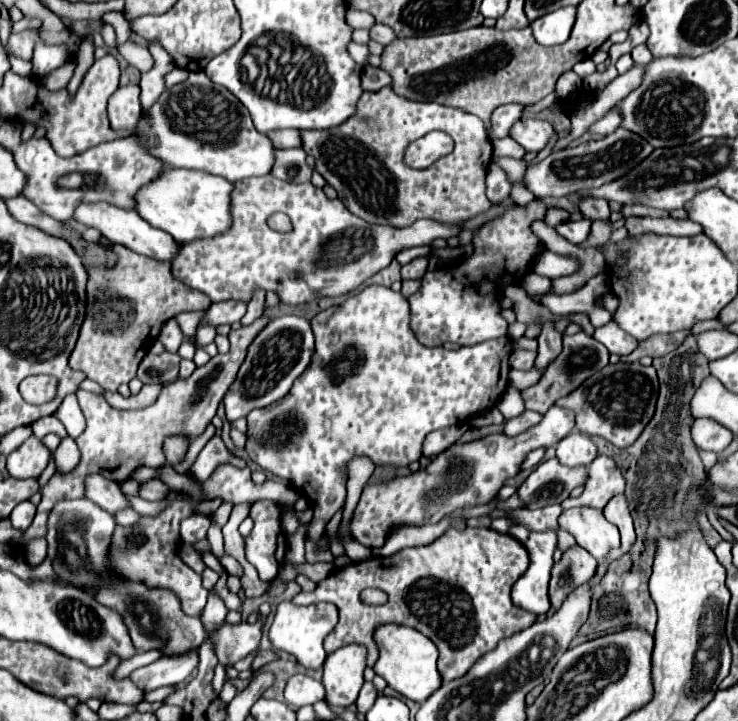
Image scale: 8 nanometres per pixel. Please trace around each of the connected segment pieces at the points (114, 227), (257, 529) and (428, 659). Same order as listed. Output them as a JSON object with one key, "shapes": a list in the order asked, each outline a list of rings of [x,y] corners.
{"shapes":[[[[94,202],[94,204],[80,204],[76,208],[76,214],[72,216],[76,222],[82,222],[84,226],[96,228],[102,236],[106,236],[112,242],[118,242],[138,254],[144,254],[148,258],[154,260],[172,260],[178,252],[178,244],[174,242],[174,238],[170,234],[164,234],[158,228],[152,228],[146,220],[140,218],[140,214],[136,210],[124,210],[106,202]]],[[[270,500],[254,502],[250,508],[254,528],[246,538],[246,558],[256,566],[260,580],[270,582],[286,556],[286,534],[280,522],[280,504]]],[[[378,626],[374,630],[374,642],[380,650],[380,658],[374,666],[374,672],[382,676],[390,688],[406,696],[408,700],[424,702],[432,692],[436,692],[442,684],[442,678],[438,674],[438,648],[420,632],[408,628],[408,626]]]]}

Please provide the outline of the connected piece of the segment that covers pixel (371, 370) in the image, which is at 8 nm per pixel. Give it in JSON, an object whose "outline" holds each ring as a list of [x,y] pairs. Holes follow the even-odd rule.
{"outline":[[[378,284],[366,286],[358,294],[348,296],[340,306],[318,314],[312,318],[316,352],[308,370],[296,378],[282,400],[266,408],[254,409],[246,418],[248,456],[264,470],[288,480],[300,494],[304,494],[306,488],[306,498],[314,506],[314,518],[306,532],[312,542],[322,536],[330,518],[344,506],[346,478],[340,476],[340,470],[346,468],[346,462],[352,456],[368,456],[376,466],[408,466],[410,462],[420,460],[422,442],[428,432],[462,424],[476,412],[486,412],[508,386],[508,358],[512,354],[508,338],[464,346],[454,352],[448,352],[446,348],[426,348],[416,342],[416,336],[408,326],[408,318],[408,300]],[[286,422],[294,424],[296,432],[288,442],[274,440],[274,430]]]}

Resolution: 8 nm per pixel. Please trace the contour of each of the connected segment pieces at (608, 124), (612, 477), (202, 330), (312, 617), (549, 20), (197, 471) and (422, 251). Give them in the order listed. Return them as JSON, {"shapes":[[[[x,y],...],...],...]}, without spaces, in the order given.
{"shapes":[[[[608,110],[604,118],[600,118],[596,124],[592,124],[590,132],[592,132],[592,134],[602,134],[602,136],[606,136],[606,134],[612,134],[612,132],[620,126],[620,122],[622,122],[620,114],[618,114],[616,110]]],[[[598,456],[588,466],[588,478],[584,484],[584,492],[578,498],[566,498],[560,506],[562,510],[574,506],[592,506],[604,508],[616,494],[624,492],[624,478],[620,468],[608,456]]],[[[198,326],[196,342],[198,344],[210,344],[210,342],[214,342],[214,336],[216,336],[216,328],[214,326]]],[[[280,602],[276,608],[276,616],[274,622],[270,626],[268,638],[272,642],[272,646],[276,650],[284,650],[288,654],[294,654],[296,660],[304,666],[304,668],[322,668],[324,660],[326,660],[326,652],[324,652],[324,638],[328,636],[328,632],[332,632],[332,628],[338,622],[338,610],[334,604],[312,604],[312,606],[296,606],[292,602]]],[[[566,6],[552,14],[544,14],[530,22],[532,36],[542,46],[564,44],[574,26],[574,18],[576,18],[576,6]]],[[[212,436],[210,442],[208,442],[208,444],[202,448],[202,452],[198,454],[196,462],[192,464],[190,474],[194,474],[198,480],[206,480],[206,478],[210,478],[210,474],[216,470],[216,466],[222,464],[222,462],[230,462],[230,464],[234,464],[234,466],[238,466],[238,468],[244,468],[244,466],[246,466],[246,460],[234,456],[234,454],[224,446],[224,442],[222,442],[220,436]]],[[[430,245],[413,247],[399,252],[395,259],[403,266],[416,257],[429,256],[433,250],[433,247]]]]}

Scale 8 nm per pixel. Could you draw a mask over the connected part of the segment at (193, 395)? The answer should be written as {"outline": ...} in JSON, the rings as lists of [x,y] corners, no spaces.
{"outline":[[[260,316],[254,324],[246,328],[238,328],[238,332],[230,332],[230,352],[228,354],[216,354],[206,366],[196,368],[194,374],[186,380],[176,380],[170,384],[164,384],[160,390],[160,396],[154,404],[142,408],[142,410],[116,410],[112,408],[104,396],[78,390],[78,404],[80,410],[86,416],[86,430],[76,438],[78,448],[82,452],[80,464],[68,472],[68,474],[54,474],[50,482],[42,488],[42,496],[37,506],[34,520],[25,531],[20,544],[32,538],[42,538],[46,536],[46,518],[50,508],[60,500],[60,498],[84,498],[84,478],[86,474],[106,474],[106,478],[114,482],[122,482],[130,478],[130,474],[138,466],[150,466],[150,468],[160,468],[166,464],[164,452],[162,452],[162,442],[166,436],[172,434],[184,434],[188,438],[196,438],[206,430],[206,424],[212,422],[216,416],[216,410],[236,380],[238,368],[242,366],[246,358],[246,350],[252,344],[252,340],[258,336],[258,332],[270,322],[268,316]]]}

